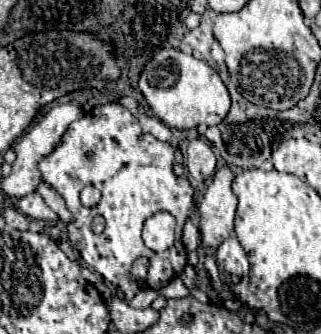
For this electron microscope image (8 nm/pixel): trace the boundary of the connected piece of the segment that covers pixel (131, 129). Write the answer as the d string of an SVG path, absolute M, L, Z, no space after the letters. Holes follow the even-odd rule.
M108 102L88 112L86 118L74 122L52 156L40 162L42 180L54 186L74 214L74 222L68 224L68 240L92 270L126 294L126 300L140 288L160 288L160 284L178 276L186 266L186 250L180 236L190 214L192 188L186 178L174 176L172 160L174 150L170 144L156 140L152 134L144 134L138 118L120 102ZM86 182L92 182L102 192L102 200L94 208L84 208L78 198ZM156 212L170 212L176 218L176 224L180 224L176 226L176 244L164 252L152 252L140 238L144 220ZM94 216L104 216L106 220L106 228L100 236L90 230ZM138 258L150 260L148 280L144 284L128 280L130 266Z

